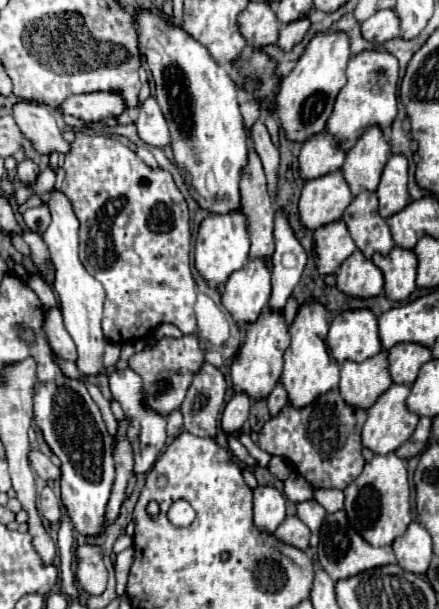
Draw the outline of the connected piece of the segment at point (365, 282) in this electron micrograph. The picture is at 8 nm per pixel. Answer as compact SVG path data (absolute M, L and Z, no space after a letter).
M360 250L348 256L348 260L340 266L336 280L336 286L348 296L372 298L382 294L384 290L382 270L372 260L368 260Z

